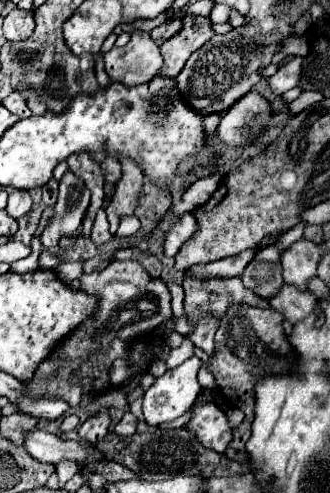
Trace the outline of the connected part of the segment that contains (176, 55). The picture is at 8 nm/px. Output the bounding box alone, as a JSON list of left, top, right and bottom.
[158,17,214,79]

